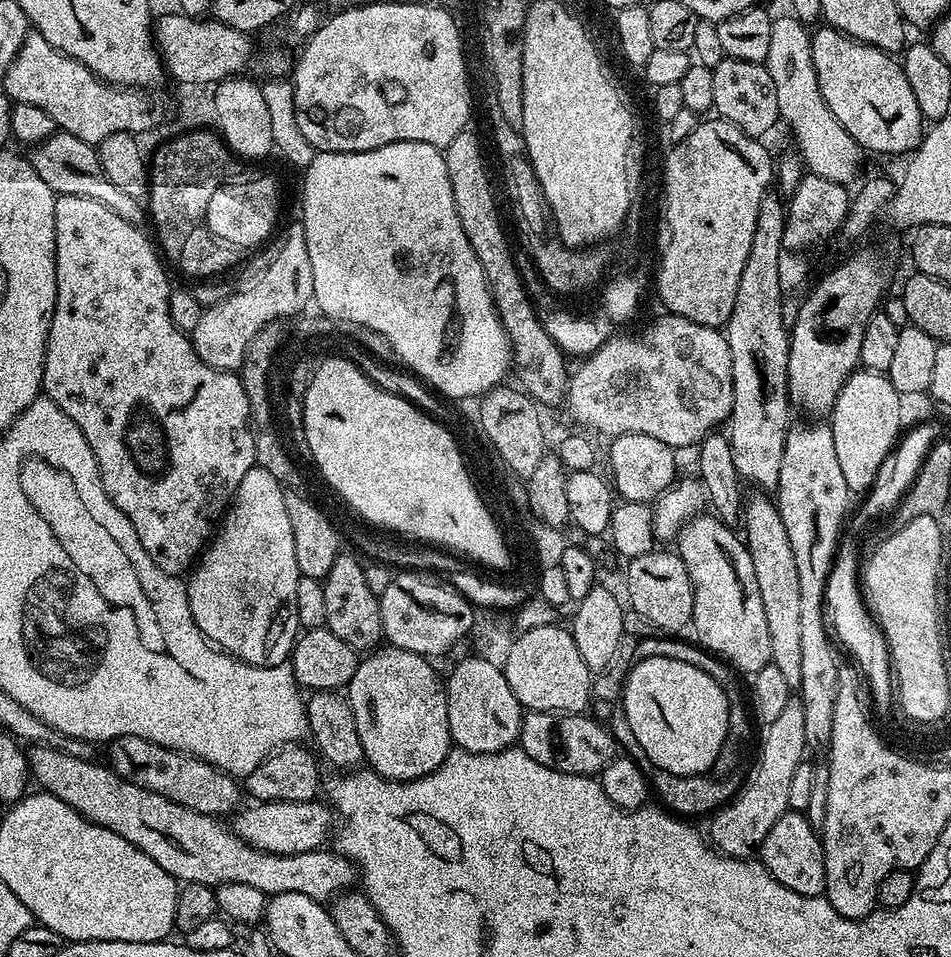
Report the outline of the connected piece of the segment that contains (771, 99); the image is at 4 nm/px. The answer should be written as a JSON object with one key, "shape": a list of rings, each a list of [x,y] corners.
{"shape":[[[725,58],[712,69],[712,77],[714,78],[712,106],[719,119],[728,120],[734,126],[738,126],[738,130],[742,130],[747,136],[757,138],[764,138],[764,135],[775,124],[781,123],[778,93],[774,90],[774,81],[771,80],[764,64]]]}

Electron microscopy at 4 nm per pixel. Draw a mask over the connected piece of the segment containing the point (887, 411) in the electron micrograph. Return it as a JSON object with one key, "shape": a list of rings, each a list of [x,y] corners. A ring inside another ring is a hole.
{"shape":[[[857,370],[842,386],[830,413],[830,427],[834,434],[834,450],[842,466],[842,478],[846,478],[849,493],[867,493],[882,462],[886,462],[896,447],[902,435],[900,400],[901,393],[894,390],[883,372]]]}

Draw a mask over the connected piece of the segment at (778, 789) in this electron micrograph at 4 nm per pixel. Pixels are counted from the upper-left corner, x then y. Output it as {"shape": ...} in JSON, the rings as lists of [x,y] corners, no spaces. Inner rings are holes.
{"shape":[[[790,702],[774,722],[770,722],[764,729],[764,737],[760,740],[760,753],[756,756],[756,761],[752,764],[752,769],[748,772],[748,777],[742,780],[742,787],[737,791],[734,799],[725,804],[711,817],[712,836],[710,840],[719,851],[726,856],[739,856],[748,858],[759,849],[760,843],[770,834],[770,826],[778,822],[785,812],[789,811],[792,800],[792,783],[796,780],[796,771],[800,768],[800,759],[808,748],[806,742],[806,714],[804,706],[799,702]]]}

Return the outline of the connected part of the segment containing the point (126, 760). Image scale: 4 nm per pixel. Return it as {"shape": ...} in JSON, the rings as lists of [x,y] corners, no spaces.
{"shape":[[[117,736],[107,748],[106,764],[113,772],[134,782],[134,786],[142,786],[154,794],[162,794],[162,798],[170,798],[170,802],[178,802],[178,806],[186,806],[198,814],[224,818],[224,815],[227,817],[235,813],[241,803],[239,800],[242,797],[242,788],[237,777],[228,775],[221,768],[215,768],[213,764],[196,756],[158,746],[137,736]]]}

